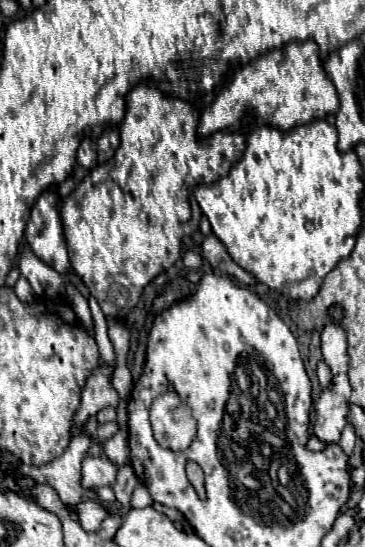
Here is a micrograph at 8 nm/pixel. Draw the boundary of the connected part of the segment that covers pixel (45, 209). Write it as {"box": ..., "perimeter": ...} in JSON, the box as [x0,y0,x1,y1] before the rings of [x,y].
{"box":[25,191,71,273],"perimeter":[[[45,191],[31,209],[31,217],[25,227],[25,241],[43,263],[59,273],[69,273],[71,265],[67,245],[63,239],[61,219],[57,217],[57,195],[53,191]]]}

